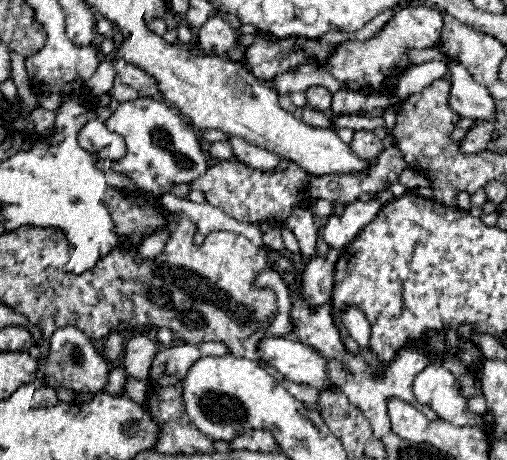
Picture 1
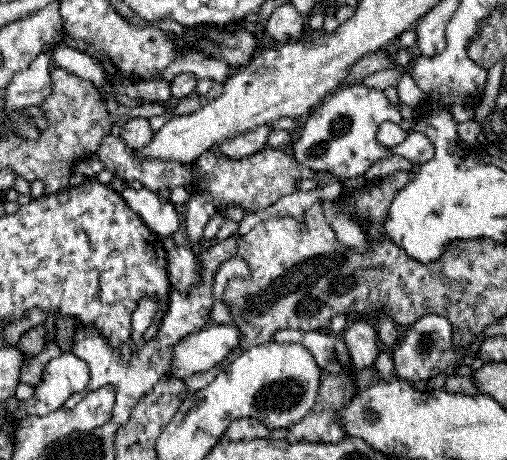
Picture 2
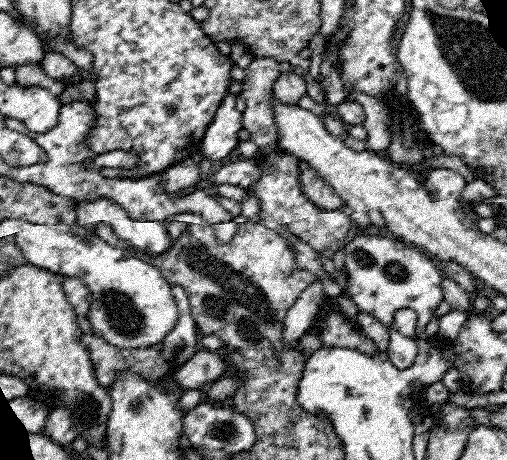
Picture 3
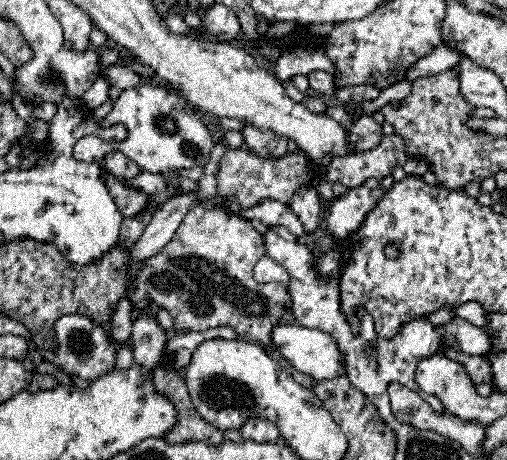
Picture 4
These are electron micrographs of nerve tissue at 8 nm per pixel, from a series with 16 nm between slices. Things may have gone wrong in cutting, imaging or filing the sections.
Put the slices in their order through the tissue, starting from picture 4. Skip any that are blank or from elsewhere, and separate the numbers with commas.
4, 3, 2, 1

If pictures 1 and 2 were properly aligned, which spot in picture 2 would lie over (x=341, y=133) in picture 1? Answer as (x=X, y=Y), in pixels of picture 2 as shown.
(x=160, y=121)

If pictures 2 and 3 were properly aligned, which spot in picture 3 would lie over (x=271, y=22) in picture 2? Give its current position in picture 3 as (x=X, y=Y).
(x=441, y=172)

